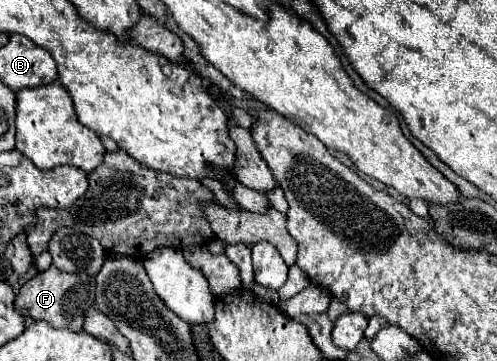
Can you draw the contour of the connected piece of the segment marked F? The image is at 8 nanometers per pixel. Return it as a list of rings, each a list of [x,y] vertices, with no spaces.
[[[52,264],[48,270],[38,272],[20,288],[16,296],[16,308],[20,314],[34,320],[46,320],[54,328],[70,328],[78,332],[82,330],[84,312],[94,304],[94,286],[96,278],[92,274],[66,274]]]

